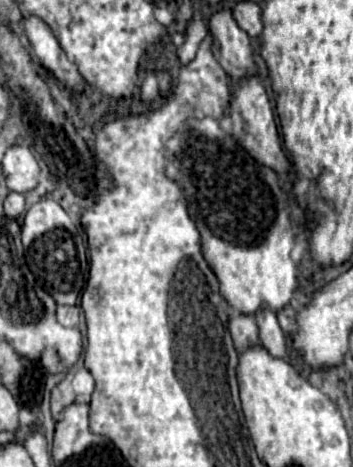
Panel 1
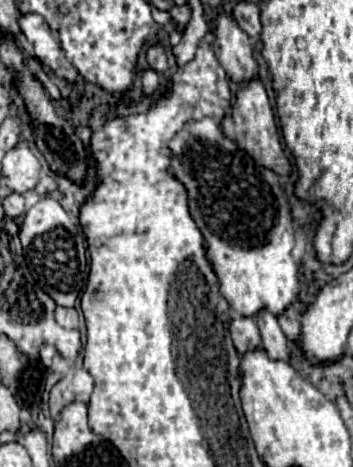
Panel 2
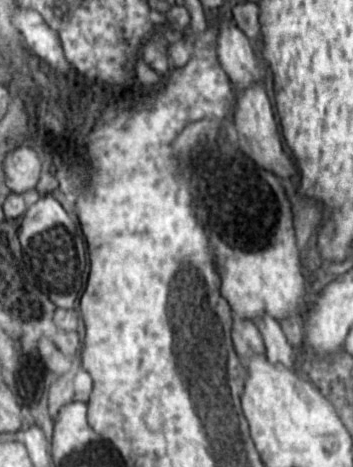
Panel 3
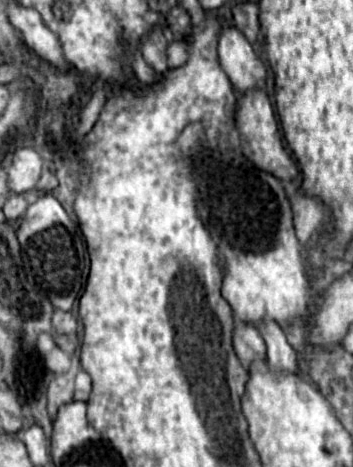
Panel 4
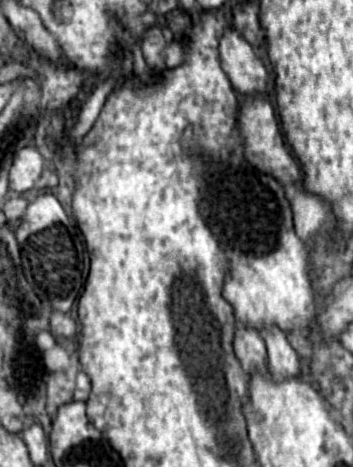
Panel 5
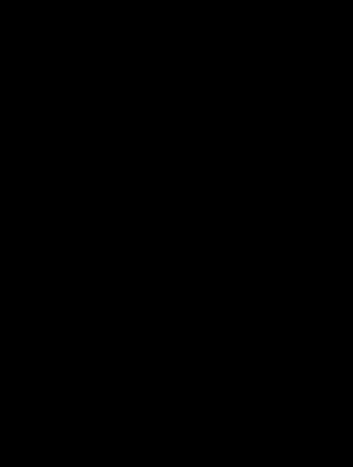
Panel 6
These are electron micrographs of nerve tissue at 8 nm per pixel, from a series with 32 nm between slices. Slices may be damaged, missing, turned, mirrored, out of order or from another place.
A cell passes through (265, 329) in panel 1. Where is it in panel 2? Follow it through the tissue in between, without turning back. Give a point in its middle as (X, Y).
(274, 342)

